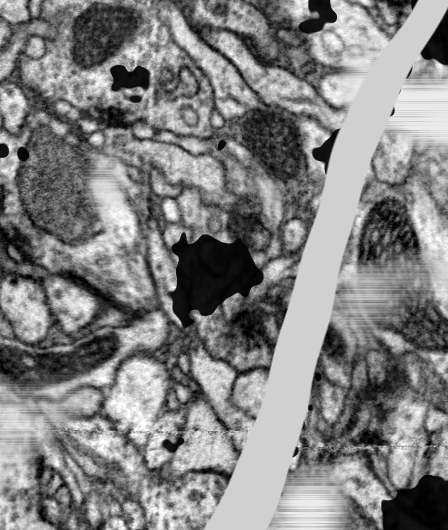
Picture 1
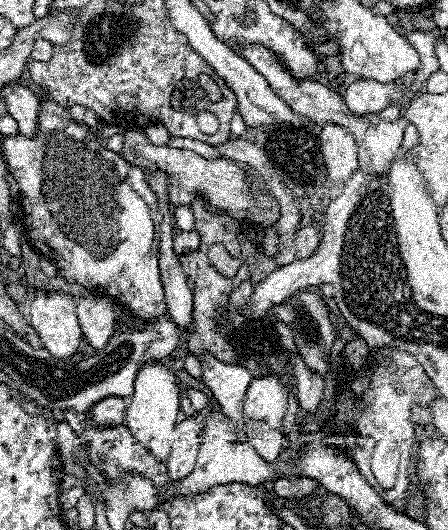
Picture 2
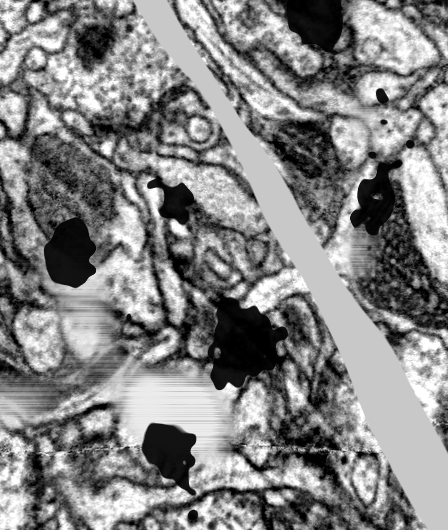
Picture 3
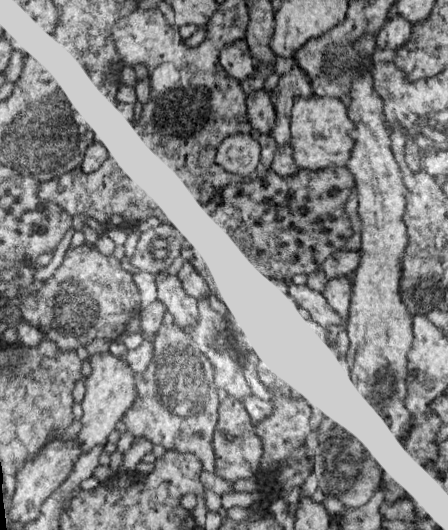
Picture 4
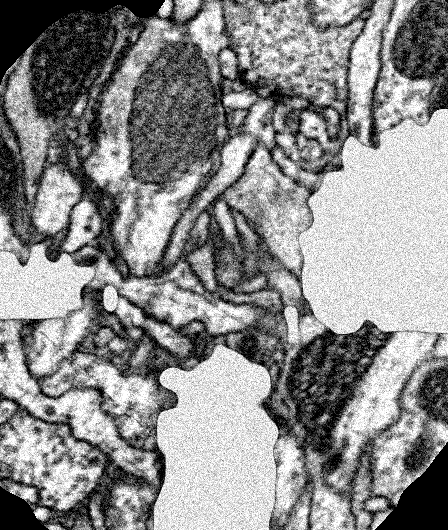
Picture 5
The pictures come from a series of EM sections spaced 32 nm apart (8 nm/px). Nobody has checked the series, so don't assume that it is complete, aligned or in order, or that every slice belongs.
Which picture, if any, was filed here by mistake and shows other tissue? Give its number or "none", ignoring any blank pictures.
4

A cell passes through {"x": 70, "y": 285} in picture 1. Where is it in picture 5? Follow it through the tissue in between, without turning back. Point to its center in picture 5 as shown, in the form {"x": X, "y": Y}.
{"x": 85, "y": 220}

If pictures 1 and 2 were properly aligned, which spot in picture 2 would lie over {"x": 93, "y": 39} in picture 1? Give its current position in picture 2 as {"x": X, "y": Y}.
{"x": 102, "y": 43}

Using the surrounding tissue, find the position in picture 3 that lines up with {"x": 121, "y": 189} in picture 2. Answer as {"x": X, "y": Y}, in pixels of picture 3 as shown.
{"x": 112, "y": 195}

